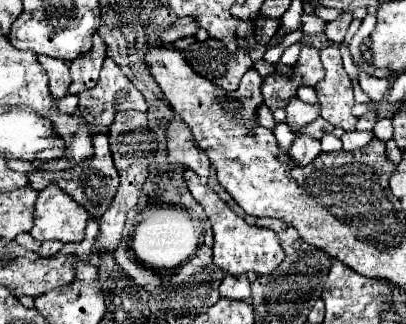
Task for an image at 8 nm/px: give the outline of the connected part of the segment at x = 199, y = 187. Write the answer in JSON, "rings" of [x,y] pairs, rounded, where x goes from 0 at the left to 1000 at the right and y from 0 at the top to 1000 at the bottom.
{"rings":[[[458,519],[453,525],[453,556],[463,568],[463,586],[483,611],[483,623],[502,642],[512,679],[522,685],[522,710],[527,710],[527,815],[537,827],[547,827],[562,846],[611,846],[611,840],[665,846],[700,802],[700,772],[695,772],[675,710],[611,691],[557,623],[547,623],[542,605],[507,568],[507,556],[498,556],[488,537],[478,537],[478,525]]]}

